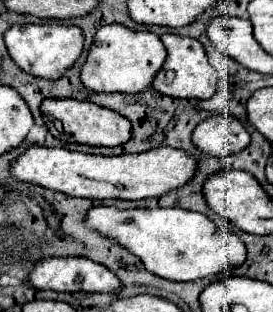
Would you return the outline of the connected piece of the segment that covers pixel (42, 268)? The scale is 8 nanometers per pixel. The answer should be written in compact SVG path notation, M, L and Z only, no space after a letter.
M48 257L28 273L28 285L38 291L116 291L120 281L104 265L84 257Z

